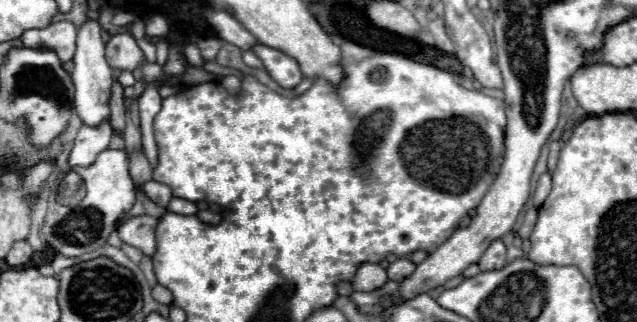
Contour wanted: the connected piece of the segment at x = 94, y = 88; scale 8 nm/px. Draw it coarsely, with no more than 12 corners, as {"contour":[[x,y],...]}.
{"contour":[[100,24],[78,30],[74,108],[86,126],[108,120],[114,74]]}

